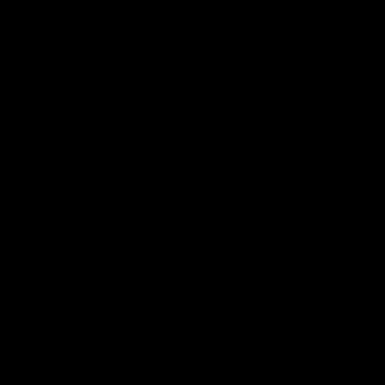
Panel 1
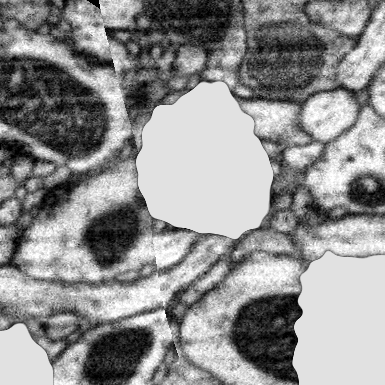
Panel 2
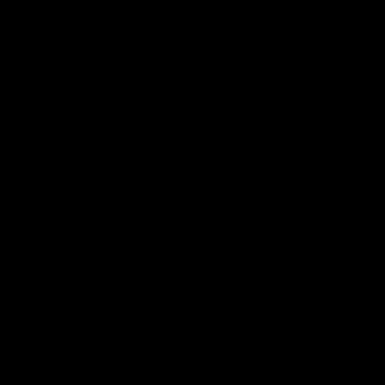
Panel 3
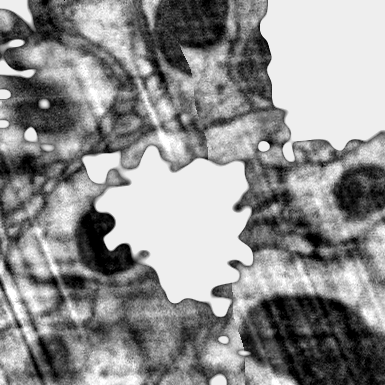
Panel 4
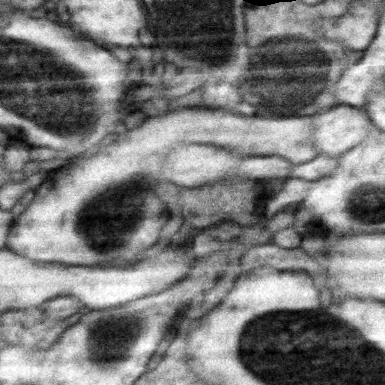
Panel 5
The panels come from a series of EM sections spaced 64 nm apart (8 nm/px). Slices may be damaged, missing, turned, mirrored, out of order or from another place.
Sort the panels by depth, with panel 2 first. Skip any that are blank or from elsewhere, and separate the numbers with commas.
2, 5, 4

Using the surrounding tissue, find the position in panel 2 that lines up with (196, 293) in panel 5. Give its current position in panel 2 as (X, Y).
(192, 277)

